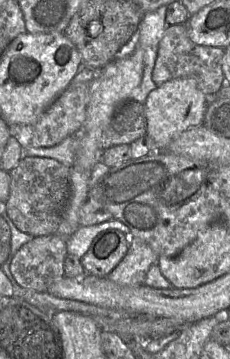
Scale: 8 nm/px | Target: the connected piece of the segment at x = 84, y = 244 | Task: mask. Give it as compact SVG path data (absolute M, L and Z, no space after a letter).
M117 220L80 227L75 233L65 239L67 252L81 259L88 251L94 238L108 229L118 230L127 237L132 235L128 227Z

